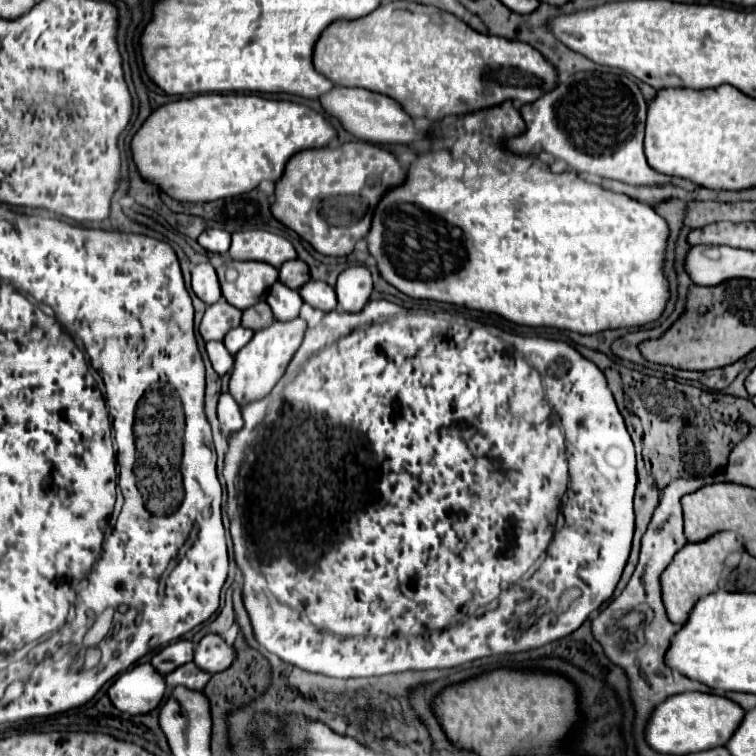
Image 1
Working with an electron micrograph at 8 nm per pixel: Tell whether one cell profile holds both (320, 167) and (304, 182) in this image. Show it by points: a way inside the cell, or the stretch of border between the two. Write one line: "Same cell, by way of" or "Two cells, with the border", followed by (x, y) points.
Same cell, by way of (316, 185), (305, 188)

